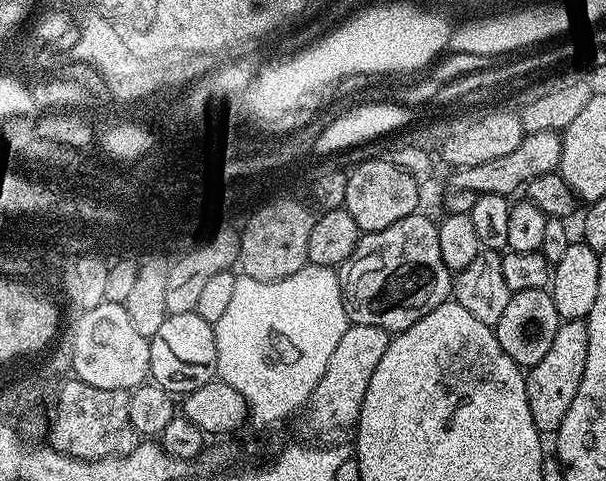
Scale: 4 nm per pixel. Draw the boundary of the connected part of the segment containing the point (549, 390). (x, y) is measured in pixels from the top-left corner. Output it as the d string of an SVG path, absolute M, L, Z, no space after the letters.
M586 320L563 321L557 327L557 336L553 338L545 359L526 370L529 411L540 434L551 435L561 427L561 419L565 419L565 411L569 411L569 403L573 403L577 387L581 387L581 379L585 375L585 355L589 355Z

